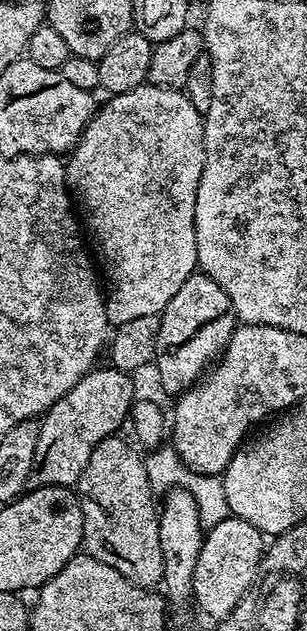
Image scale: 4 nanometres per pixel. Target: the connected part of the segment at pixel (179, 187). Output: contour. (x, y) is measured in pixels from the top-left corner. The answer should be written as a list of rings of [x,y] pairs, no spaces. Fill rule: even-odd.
[[[146,83],[126,93],[110,96],[108,100],[106,105],[102,104],[94,113],[88,127],[81,133],[81,140],[68,154],[65,184],[69,186],[72,200],[83,218],[83,225],[88,236],[90,233],[94,243],[97,244],[98,254],[96,253],[96,256],[99,258],[99,265],[103,270],[104,280],[107,282],[105,299],[107,319],[110,326],[116,327],[123,323],[131,323],[131,319],[143,319],[143,315],[156,317],[161,314],[167,307],[167,303],[171,303],[175,291],[179,291],[179,287],[183,287],[183,283],[187,283],[187,279],[198,268],[197,240],[195,239],[195,195],[199,191],[199,179],[203,175],[203,163],[205,162],[205,119],[195,107],[195,103],[191,103],[189,94],[179,89],[168,89]]]

